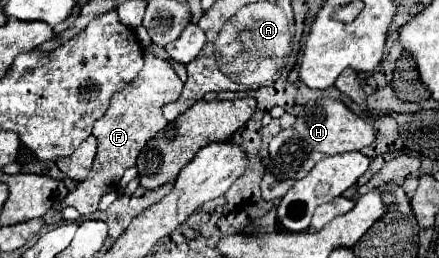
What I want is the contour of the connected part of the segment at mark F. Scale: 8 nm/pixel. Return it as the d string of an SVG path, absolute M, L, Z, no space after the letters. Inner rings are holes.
M139 26L135 34L137 34L137 40L139 40L139 44L143 48L143 54L145 54L143 56L145 66L137 74L137 78L127 84L127 88L113 94L107 116L99 118L93 124L93 134L97 136L97 154L95 154L95 160L93 160L93 168L89 170L87 178L83 182L79 182L79 186L73 192L69 192L65 196L65 200L61 200L53 206L55 210L63 210L67 206L73 206L83 216L95 212L101 196L111 192L111 190L119 190L119 182L121 182L125 170L135 164L143 146L159 130L163 130L167 126L167 120L165 120L161 108L167 102L173 102L173 100L179 98L179 94L183 90L183 82L179 80L179 76L175 74L175 70L169 66L167 60L161 60L161 58L157 58L149 52L151 38L149 38L147 30L143 26Z

